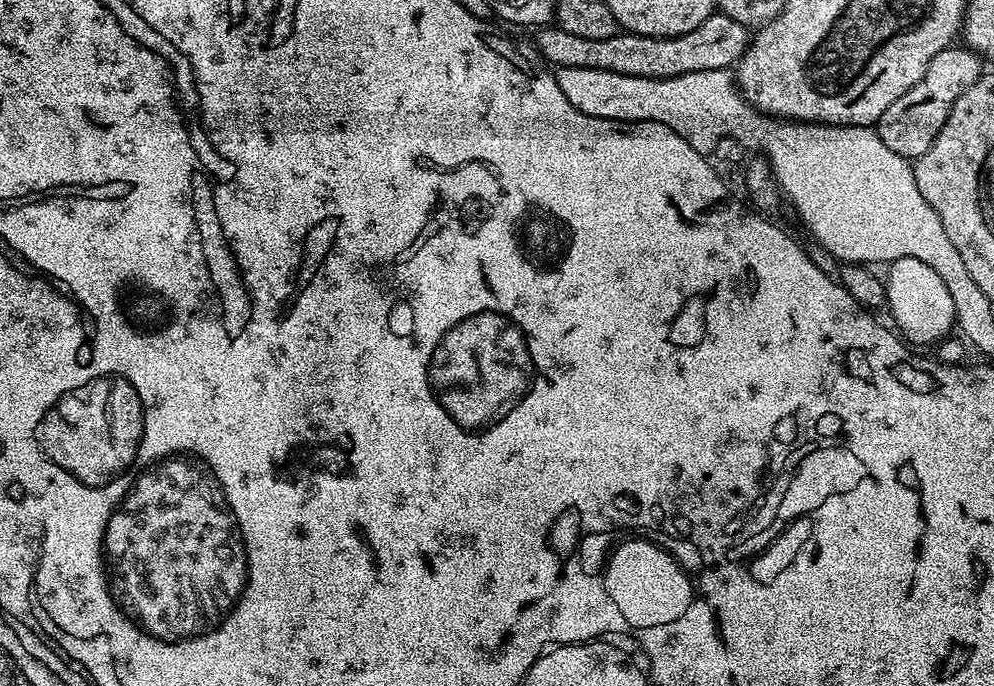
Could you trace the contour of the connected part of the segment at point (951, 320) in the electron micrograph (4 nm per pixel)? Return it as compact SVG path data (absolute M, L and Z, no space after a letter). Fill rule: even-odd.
M918 258L893 260L887 265L886 272L888 276L883 277L886 308L892 311L891 323L898 329L899 335L913 345L939 345L951 333L948 331L953 331L956 322L954 298L950 298L946 282L942 282L942 278L938 278L937 272L930 270L926 262L918 262Z

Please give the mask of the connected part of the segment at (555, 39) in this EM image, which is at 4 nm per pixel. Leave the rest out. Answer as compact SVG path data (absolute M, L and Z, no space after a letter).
M716 10L706 22L677 36L643 36L633 32L617 31L610 38L582 38L566 34L555 26L544 26L536 36L536 48L556 68L582 66L590 70L610 70L634 78L674 78L694 74L698 70L728 70L748 49L750 28Z

